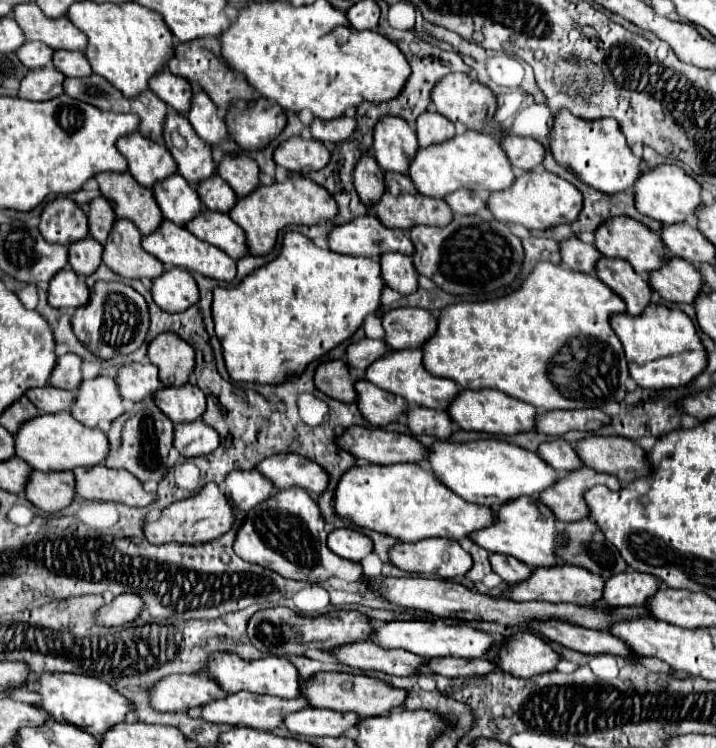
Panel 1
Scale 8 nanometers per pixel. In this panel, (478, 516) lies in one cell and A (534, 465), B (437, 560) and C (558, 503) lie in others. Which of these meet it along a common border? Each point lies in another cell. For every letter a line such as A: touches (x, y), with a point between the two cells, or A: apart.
A: touches (454, 491)
B: touches (428, 537)
C: apart

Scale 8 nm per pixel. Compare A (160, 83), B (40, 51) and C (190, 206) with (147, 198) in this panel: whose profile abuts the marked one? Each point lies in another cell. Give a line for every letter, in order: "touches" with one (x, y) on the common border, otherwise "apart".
A: apart
B: apart
C: touches (157, 203)

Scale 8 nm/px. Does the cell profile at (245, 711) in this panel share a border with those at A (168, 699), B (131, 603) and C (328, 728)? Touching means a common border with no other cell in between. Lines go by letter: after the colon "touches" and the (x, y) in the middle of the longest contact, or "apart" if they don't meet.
A: touches (214, 700)
B: apart
C: touches (292, 711)

